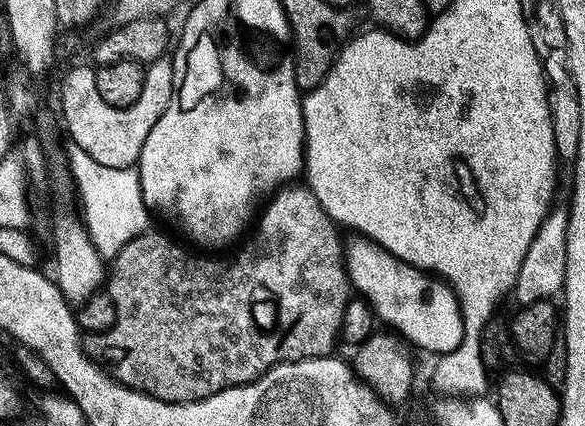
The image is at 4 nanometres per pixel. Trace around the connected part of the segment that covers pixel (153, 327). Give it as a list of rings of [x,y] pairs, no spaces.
[[[305,184],[282,186],[264,203],[256,219],[256,226],[257,231],[253,235],[252,233],[248,235],[250,238],[245,250],[239,251],[230,262],[224,262],[221,258],[204,258],[201,254],[192,254],[188,250],[190,249],[188,245],[180,246],[175,239],[160,234],[154,228],[145,229],[141,234],[135,235],[129,243],[123,244],[118,254],[112,257],[111,265],[107,270],[107,292],[117,309],[117,318],[113,321],[110,330],[104,330],[102,334],[86,333],[82,337],[81,347],[85,350],[86,356],[116,382],[130,386],[132,390],[138,390],[141,394],[150,394],[152,398],[158,398],[164,402],[198,402],[232,386],[246,386],[248,382],[254,382],[256,378],[266,374],[269,369],[278,366],[281,362],[292,362],[304,358],[324,358],[332,355],[333,345],[341,338],[343,316],[351,297],[349,273],[345,271],[342,231],[333,221],[332,216],[323,208],[323,204],[319,204],[313,191]]]

